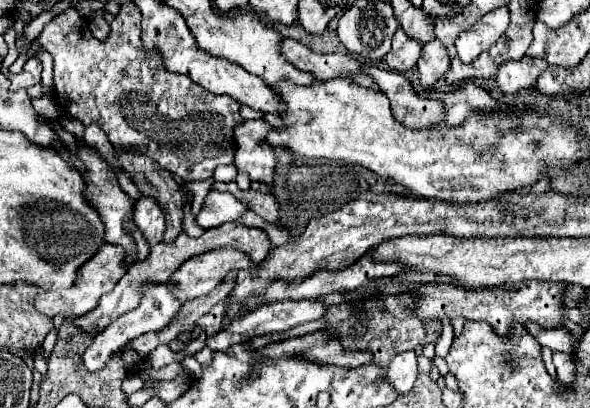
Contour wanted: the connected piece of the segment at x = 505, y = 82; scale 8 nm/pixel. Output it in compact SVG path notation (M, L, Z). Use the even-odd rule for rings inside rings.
M521 58L517 62L505 62L499 66L497 72L497 86L505 94L515 94L521 90L535 88L535 82L543 70L547 70L549 64L541 58Z

